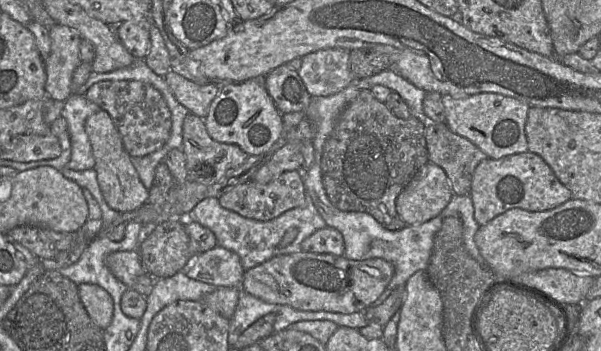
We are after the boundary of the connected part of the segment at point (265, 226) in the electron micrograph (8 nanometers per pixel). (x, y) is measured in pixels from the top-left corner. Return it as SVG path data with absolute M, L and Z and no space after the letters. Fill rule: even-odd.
M307 192L305 203L301 207L288 210L269 221L245 218L223 208L215 197L205 198L200 201L194 209L188 213L187 219L189 221L196 221L210 229L216 236L217 245L233 251L239 256L244 270L251 269L277 255L302 251L302 241L315 231L327 226ZM292 227L296 227L299 230L296 238L291 243L282 245L285 232Z

